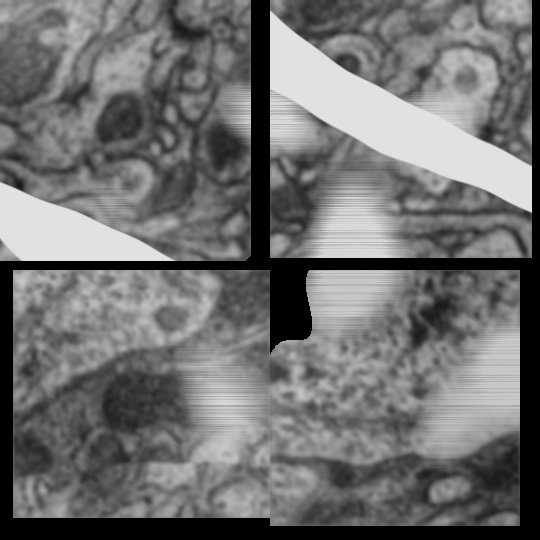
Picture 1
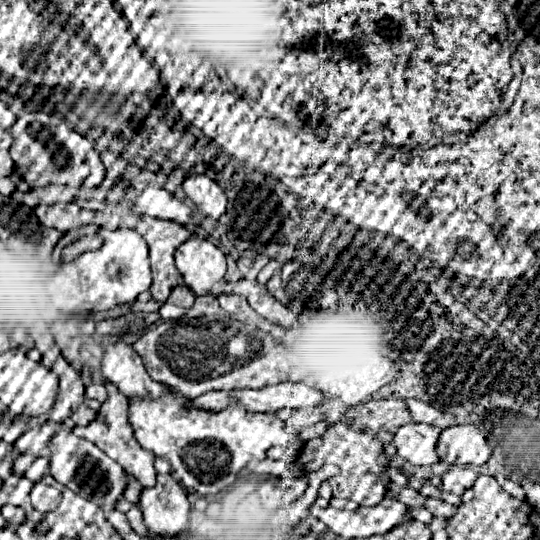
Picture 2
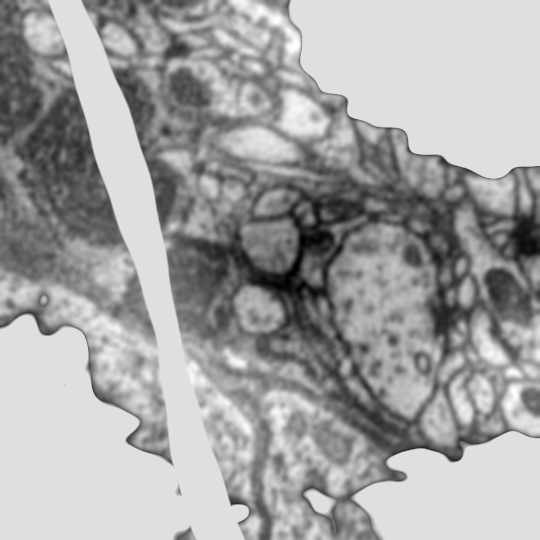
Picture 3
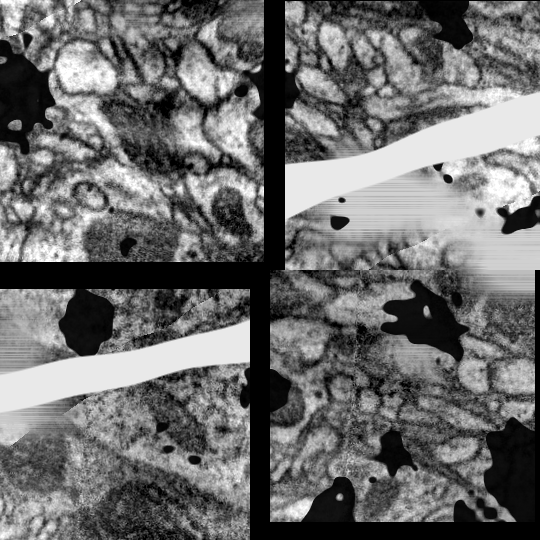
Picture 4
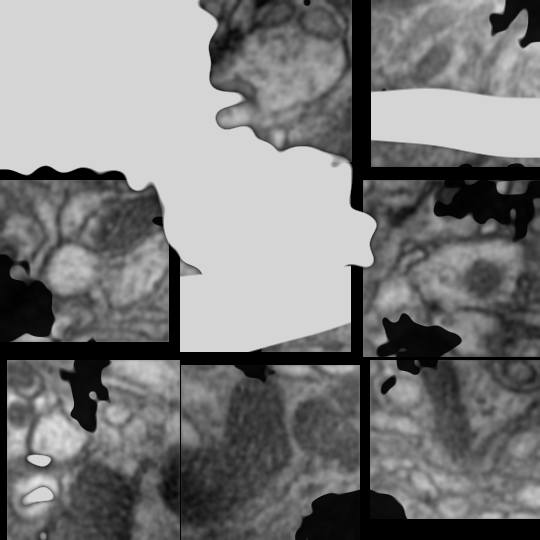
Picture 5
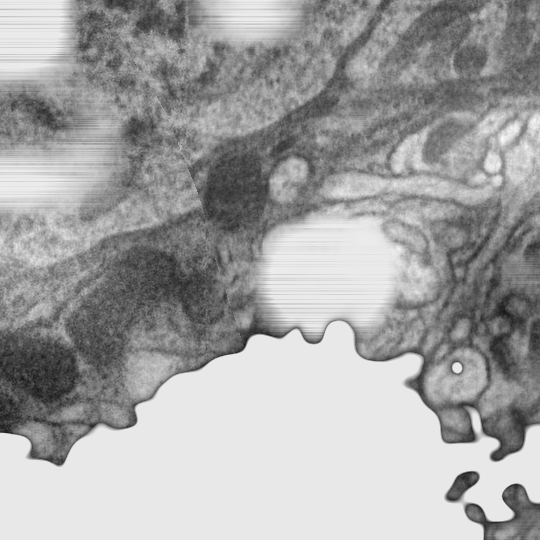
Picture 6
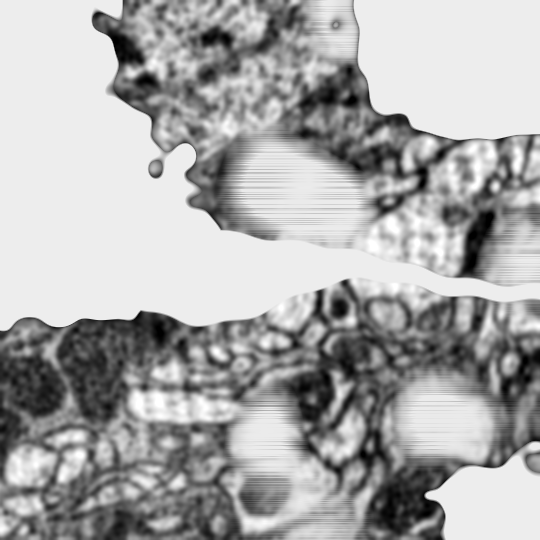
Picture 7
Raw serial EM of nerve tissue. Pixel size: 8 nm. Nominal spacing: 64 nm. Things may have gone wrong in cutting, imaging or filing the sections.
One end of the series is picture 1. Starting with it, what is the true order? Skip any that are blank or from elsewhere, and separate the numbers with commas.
1, 2, 6, 4, 7, 5, 3

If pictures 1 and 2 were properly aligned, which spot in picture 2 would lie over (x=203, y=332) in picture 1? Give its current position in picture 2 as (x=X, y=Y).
(x=484, y=285)

